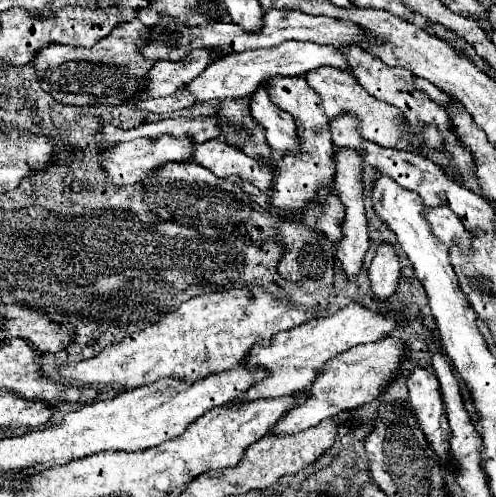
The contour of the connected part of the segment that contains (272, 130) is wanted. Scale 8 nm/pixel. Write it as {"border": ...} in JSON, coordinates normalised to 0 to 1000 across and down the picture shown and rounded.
{"border":[[[522,169],[518,181],[502,193],[502,225],[518,241],[518,249],[534,258],[538,290],[550,302],[567,310],[575,310],[579,302],[599,306],[599,270],[591,258],[591,237],[546,205],[542,185],[530,169]]]}

